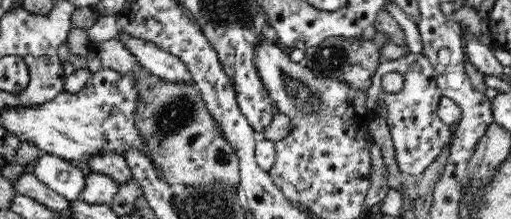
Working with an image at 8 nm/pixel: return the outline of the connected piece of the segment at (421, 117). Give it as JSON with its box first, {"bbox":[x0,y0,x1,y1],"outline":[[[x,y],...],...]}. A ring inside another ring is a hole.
{"bbox":[364,52,454,176],"outline":[[[408,52],[396,61],[381,61],[373,75],[372,83],[364,90],[367,94],[366,109],[372,114],[375,112],[378,99],[386,105],[386,122],[391,131],[396,161],[401,172],[413,176],[423,173],[439,157],[439,153],[454,141],[451,127],[443,123],[437,115],[439,100],[444,95],[437,85],[433,65],[425,54]],[[389,72],[397,72],[405,78],[404,87],[398,93],[387,93],[381,86],[382,77]]]}

